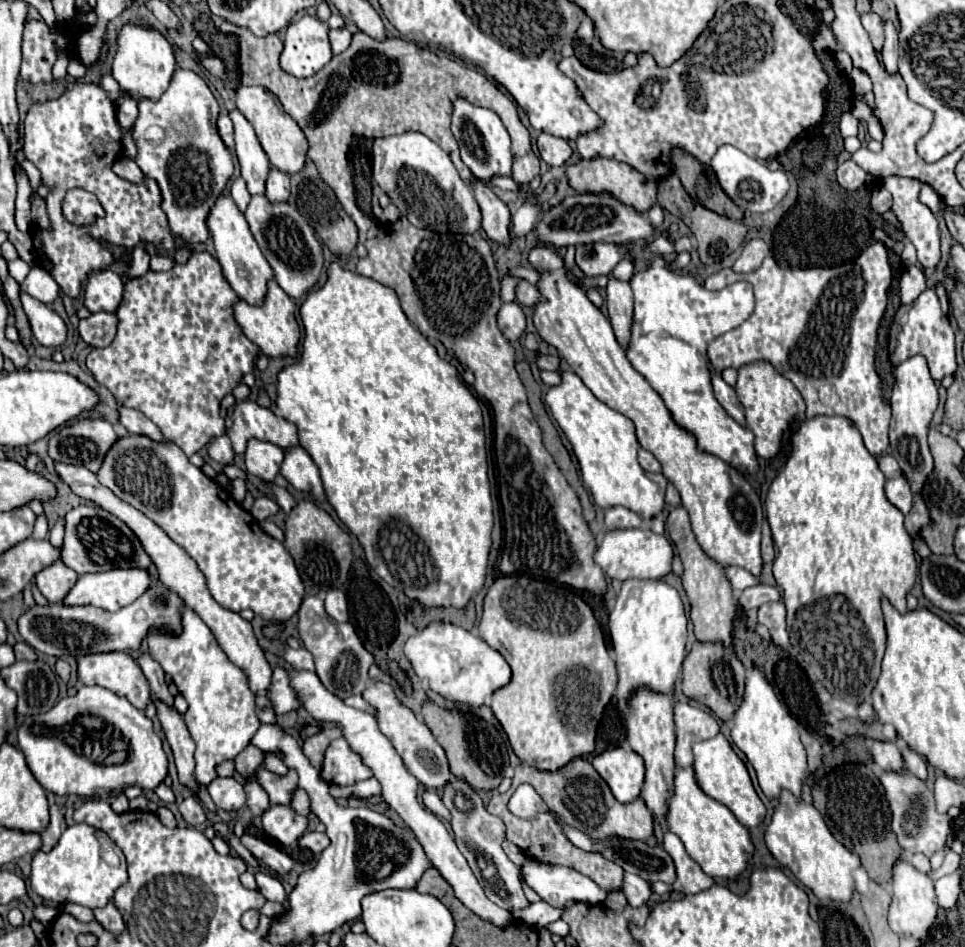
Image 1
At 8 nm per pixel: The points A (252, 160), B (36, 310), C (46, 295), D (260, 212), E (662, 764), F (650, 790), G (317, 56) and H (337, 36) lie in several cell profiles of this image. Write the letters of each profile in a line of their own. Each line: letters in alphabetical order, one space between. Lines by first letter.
A
B
C
D
E F
G
H

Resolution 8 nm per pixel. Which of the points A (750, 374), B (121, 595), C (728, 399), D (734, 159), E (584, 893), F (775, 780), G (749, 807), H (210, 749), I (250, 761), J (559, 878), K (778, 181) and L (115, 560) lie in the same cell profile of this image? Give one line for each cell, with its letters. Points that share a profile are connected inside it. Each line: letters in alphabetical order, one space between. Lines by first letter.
A
B
C
D K
E J
F
G
H
I
L

